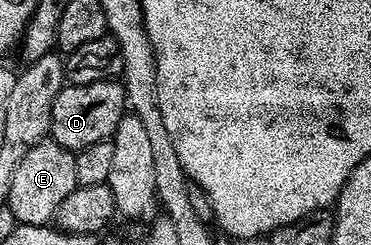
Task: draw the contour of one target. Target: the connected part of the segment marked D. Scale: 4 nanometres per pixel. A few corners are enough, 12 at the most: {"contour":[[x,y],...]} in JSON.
{"contour":[[122,80],[64,84],[50,140],[72,151],[112,140]]}

